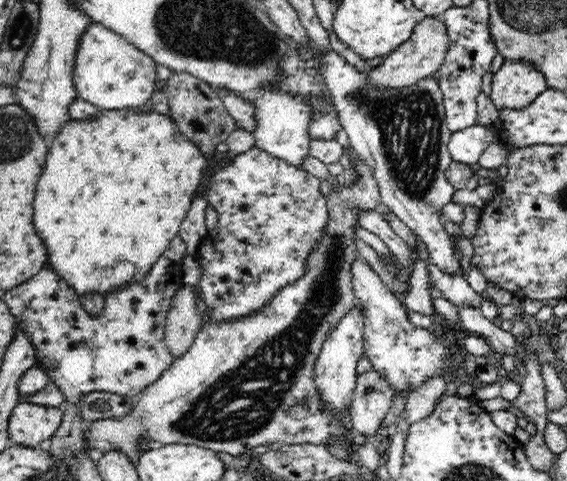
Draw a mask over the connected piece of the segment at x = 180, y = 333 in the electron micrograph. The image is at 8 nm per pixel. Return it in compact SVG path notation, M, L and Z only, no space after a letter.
M184 284L172 298L165 324L165 343L175 358L186 354L205 322L195 305L197 297L196 289Z

